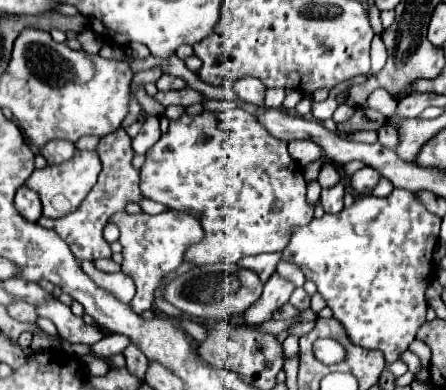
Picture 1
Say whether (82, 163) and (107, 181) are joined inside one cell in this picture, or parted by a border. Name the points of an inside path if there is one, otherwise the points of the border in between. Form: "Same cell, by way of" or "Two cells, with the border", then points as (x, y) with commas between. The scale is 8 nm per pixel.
Two cells, with the border (43, 215), (46, 218), (63, 218), (80, 207), (88, 192), (96, 184), (101, 172), (101, 160), (96, 151)

